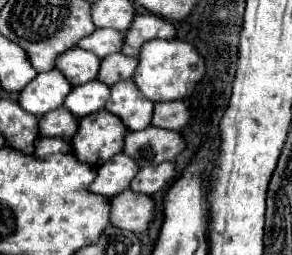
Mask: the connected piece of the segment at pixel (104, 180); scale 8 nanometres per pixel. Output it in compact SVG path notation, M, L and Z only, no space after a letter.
M120 153L98 169L98 177L90 185L90 191L100 193L104 197L114 197L130 187L130 181L136 177L138 171L138 163L132 161L132 157Z

